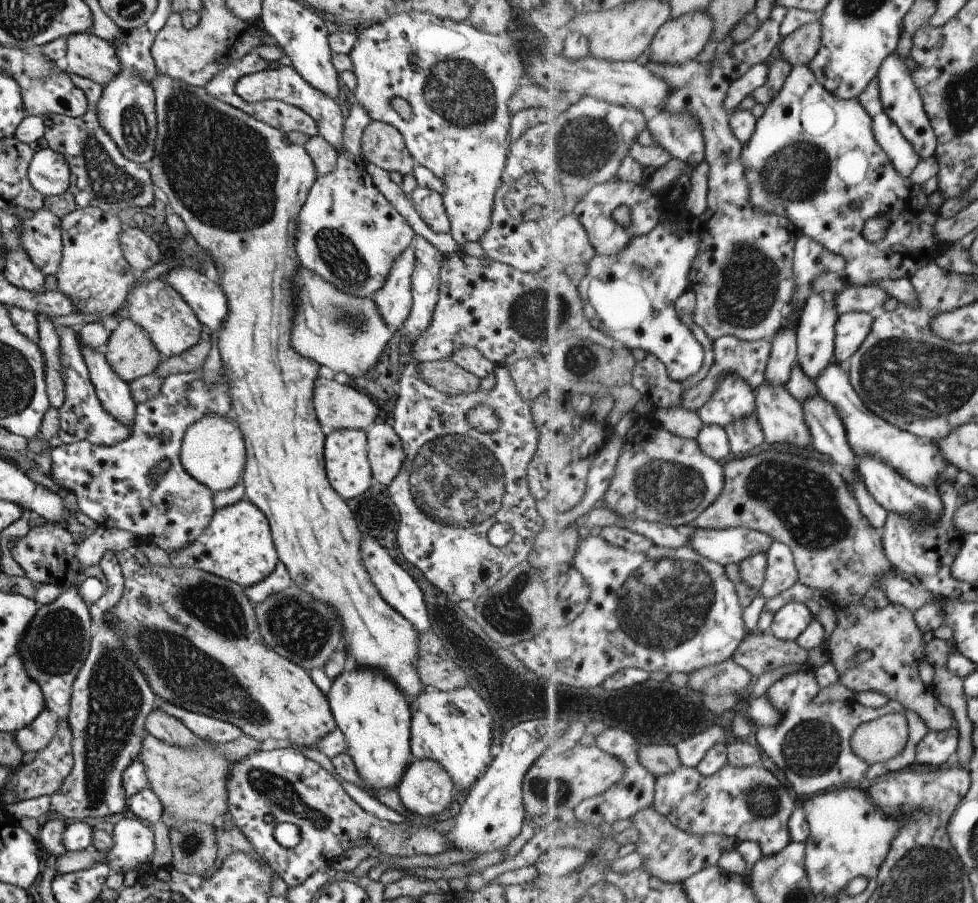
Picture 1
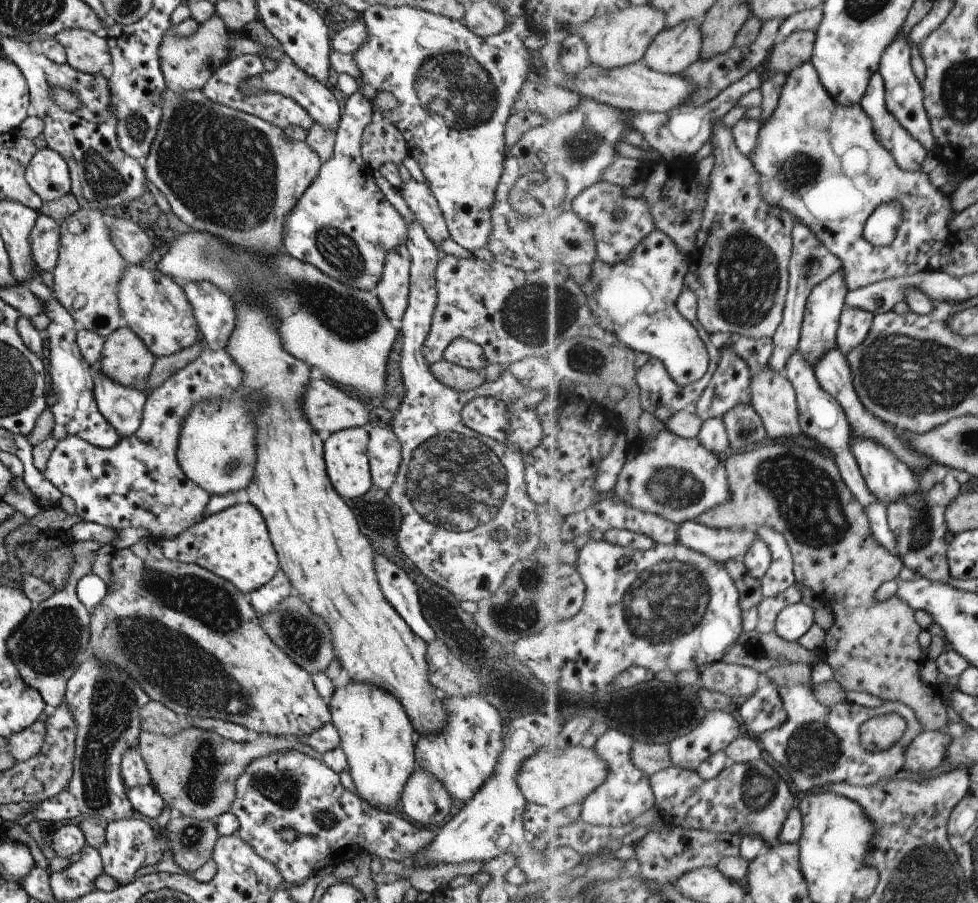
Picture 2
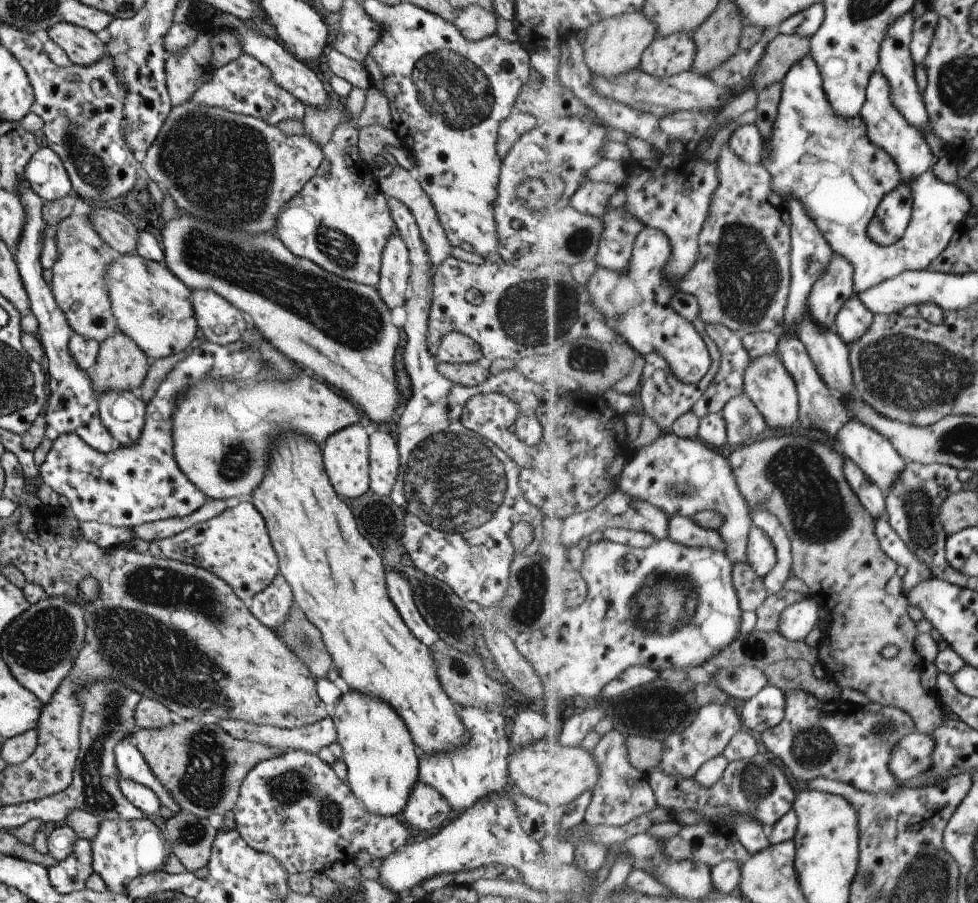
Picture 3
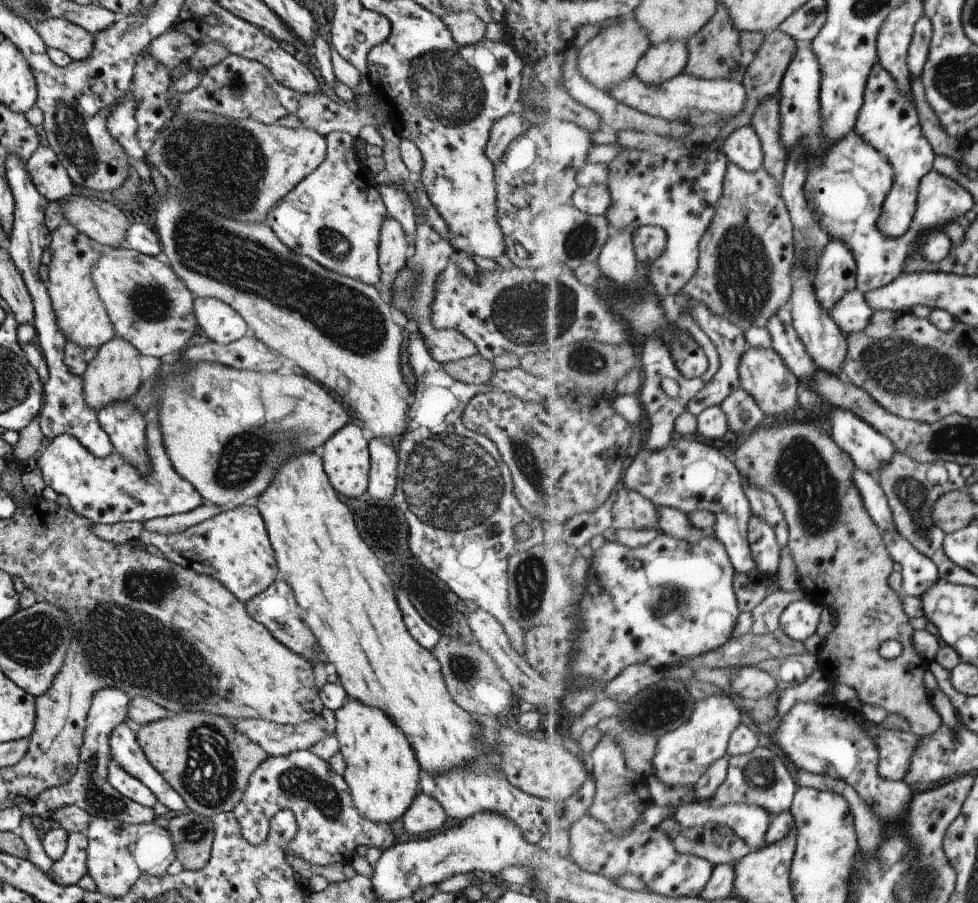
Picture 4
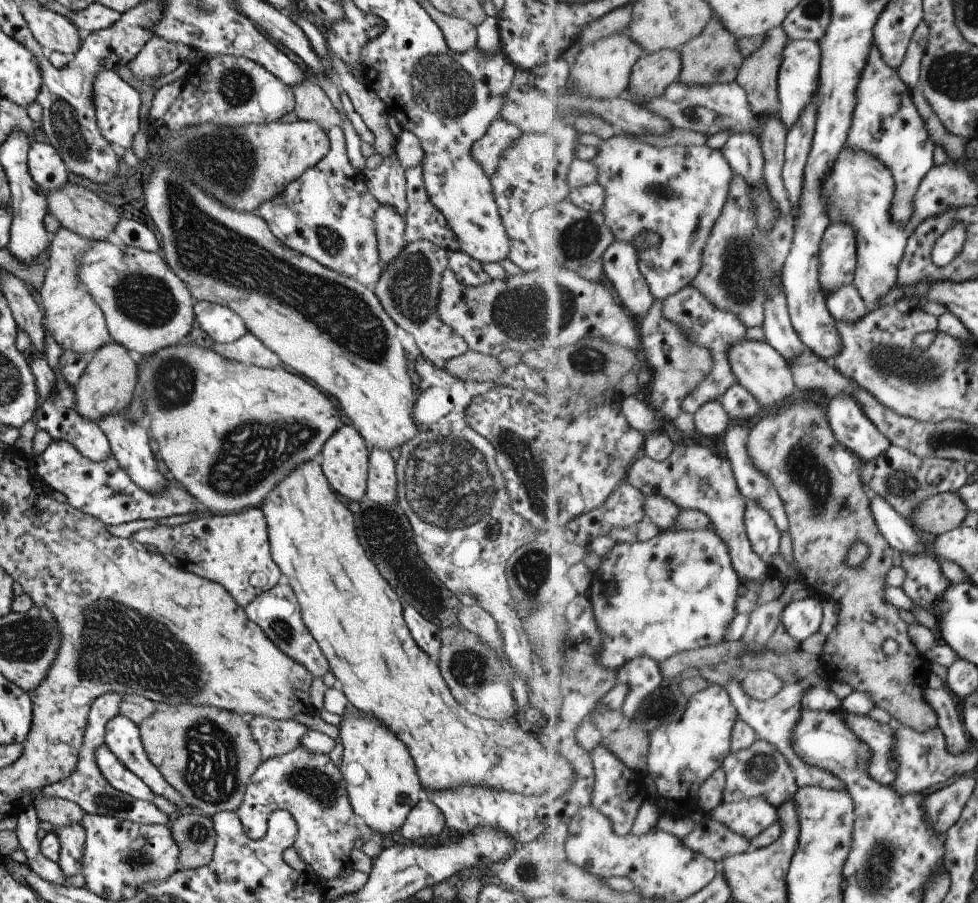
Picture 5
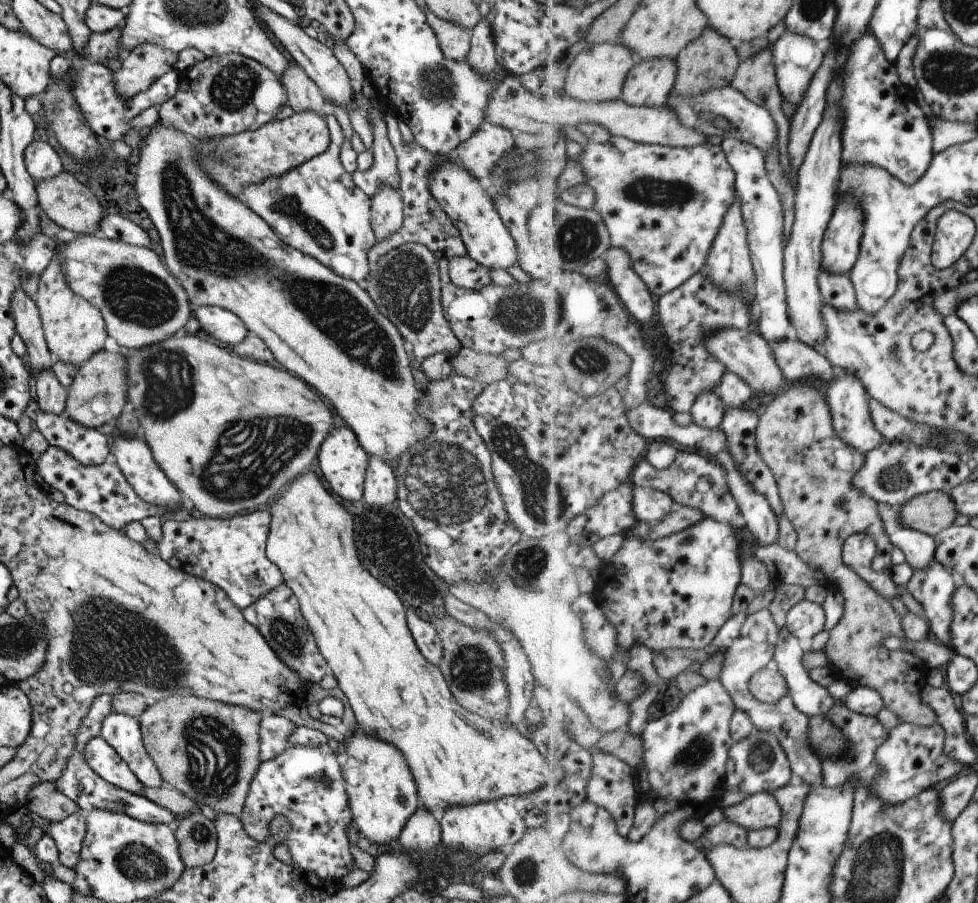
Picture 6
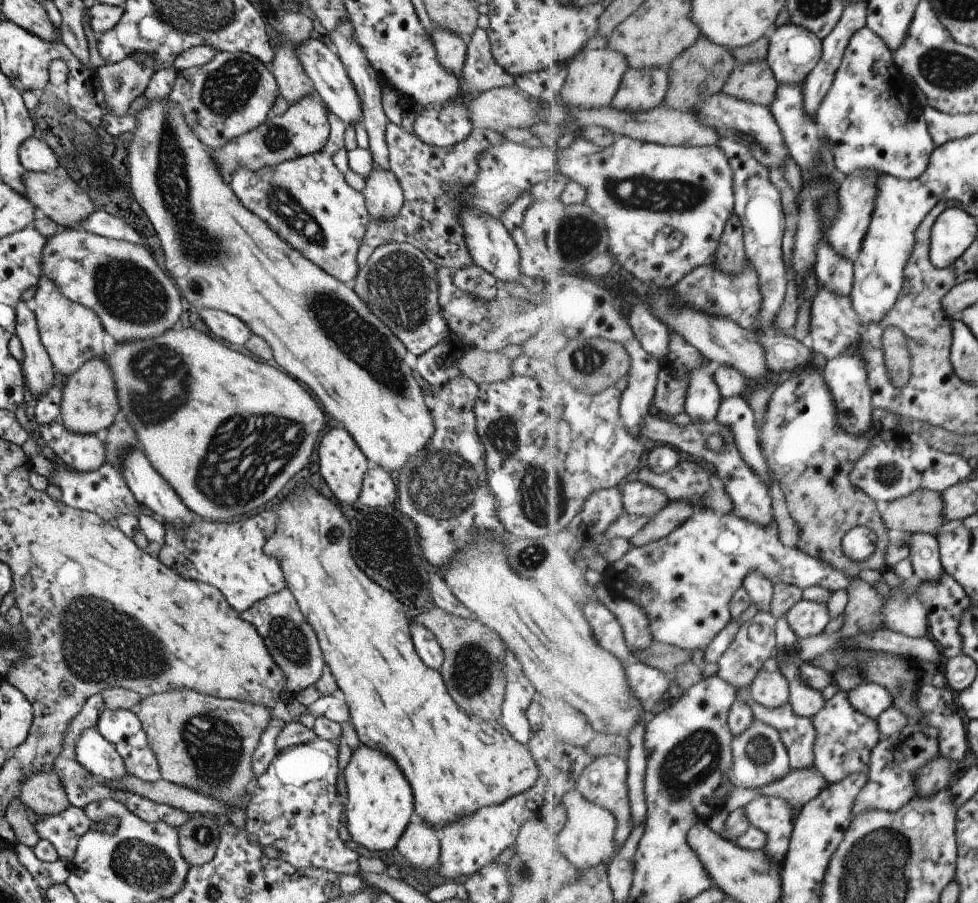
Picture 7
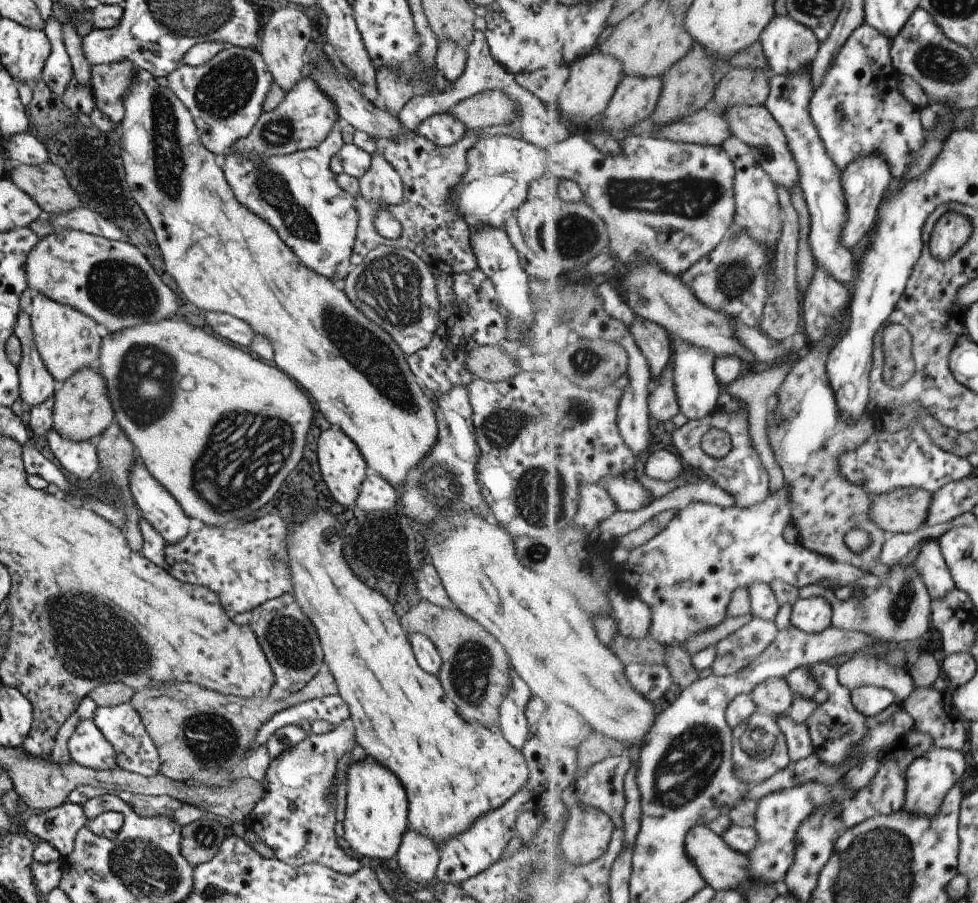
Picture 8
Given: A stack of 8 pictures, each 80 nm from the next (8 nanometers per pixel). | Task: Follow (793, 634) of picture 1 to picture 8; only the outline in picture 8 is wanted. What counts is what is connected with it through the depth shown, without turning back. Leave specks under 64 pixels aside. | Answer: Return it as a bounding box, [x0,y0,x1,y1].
[792,598,834,633]

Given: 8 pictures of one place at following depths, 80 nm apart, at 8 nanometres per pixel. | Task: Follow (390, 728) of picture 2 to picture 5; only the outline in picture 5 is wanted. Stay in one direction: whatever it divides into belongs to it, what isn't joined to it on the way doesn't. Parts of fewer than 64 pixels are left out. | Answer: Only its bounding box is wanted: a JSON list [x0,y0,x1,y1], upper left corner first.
[336,710,420,835]

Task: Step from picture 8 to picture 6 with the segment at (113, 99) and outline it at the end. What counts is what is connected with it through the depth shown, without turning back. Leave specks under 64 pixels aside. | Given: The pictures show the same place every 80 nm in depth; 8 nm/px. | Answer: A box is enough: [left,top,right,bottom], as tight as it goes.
[113,43,178,100]

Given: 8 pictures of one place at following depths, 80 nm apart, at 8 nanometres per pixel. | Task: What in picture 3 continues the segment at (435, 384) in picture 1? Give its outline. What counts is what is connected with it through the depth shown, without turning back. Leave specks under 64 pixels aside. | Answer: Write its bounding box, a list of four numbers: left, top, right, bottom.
[436,361,490,387]

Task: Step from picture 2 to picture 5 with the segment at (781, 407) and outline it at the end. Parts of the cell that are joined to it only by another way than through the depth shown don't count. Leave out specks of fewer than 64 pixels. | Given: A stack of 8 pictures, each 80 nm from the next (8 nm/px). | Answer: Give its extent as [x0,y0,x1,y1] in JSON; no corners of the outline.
[729,337,797,408]

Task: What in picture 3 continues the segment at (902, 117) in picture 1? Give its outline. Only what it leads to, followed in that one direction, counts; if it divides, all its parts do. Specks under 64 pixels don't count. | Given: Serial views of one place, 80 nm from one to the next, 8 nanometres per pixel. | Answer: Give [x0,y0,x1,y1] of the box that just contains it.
[879,10,930,132]

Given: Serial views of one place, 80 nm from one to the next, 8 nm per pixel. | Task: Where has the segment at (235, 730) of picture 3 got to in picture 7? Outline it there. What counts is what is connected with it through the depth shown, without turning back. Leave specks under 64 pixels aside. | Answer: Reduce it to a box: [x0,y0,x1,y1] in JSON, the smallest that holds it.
[251,717,287,777]

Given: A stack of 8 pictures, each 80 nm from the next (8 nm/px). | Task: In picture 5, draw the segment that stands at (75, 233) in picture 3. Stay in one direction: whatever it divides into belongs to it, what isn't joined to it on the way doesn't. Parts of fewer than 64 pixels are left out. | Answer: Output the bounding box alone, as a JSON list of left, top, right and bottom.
[38,227,110,357]

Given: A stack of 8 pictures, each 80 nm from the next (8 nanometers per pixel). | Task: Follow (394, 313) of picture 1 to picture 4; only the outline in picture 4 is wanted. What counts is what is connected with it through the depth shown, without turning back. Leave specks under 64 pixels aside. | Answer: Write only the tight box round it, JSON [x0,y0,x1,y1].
[377,215,410,303]

